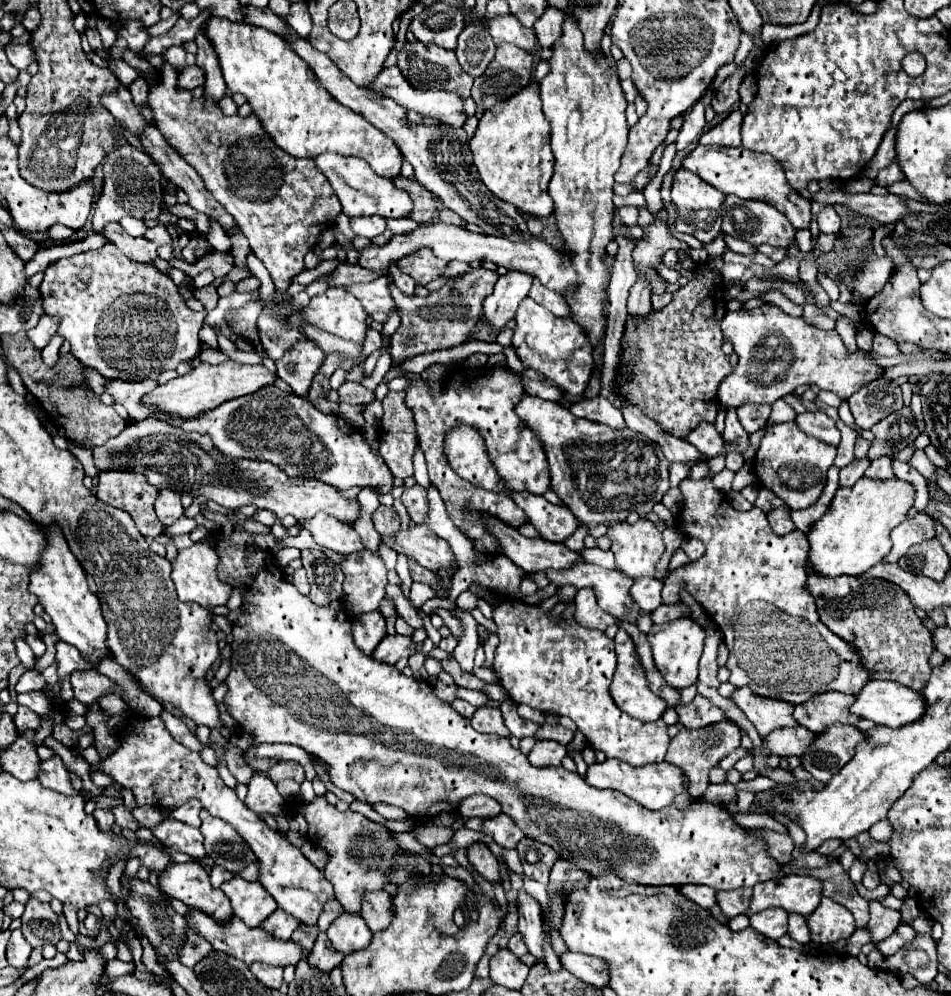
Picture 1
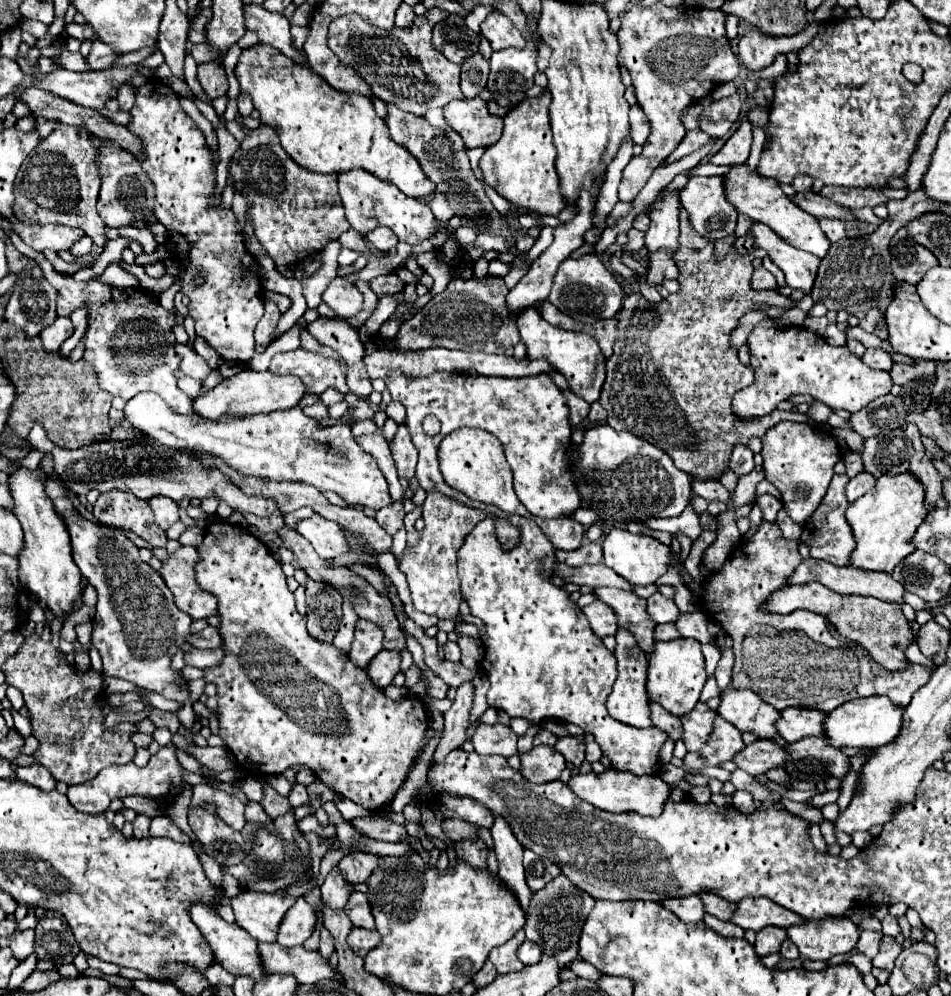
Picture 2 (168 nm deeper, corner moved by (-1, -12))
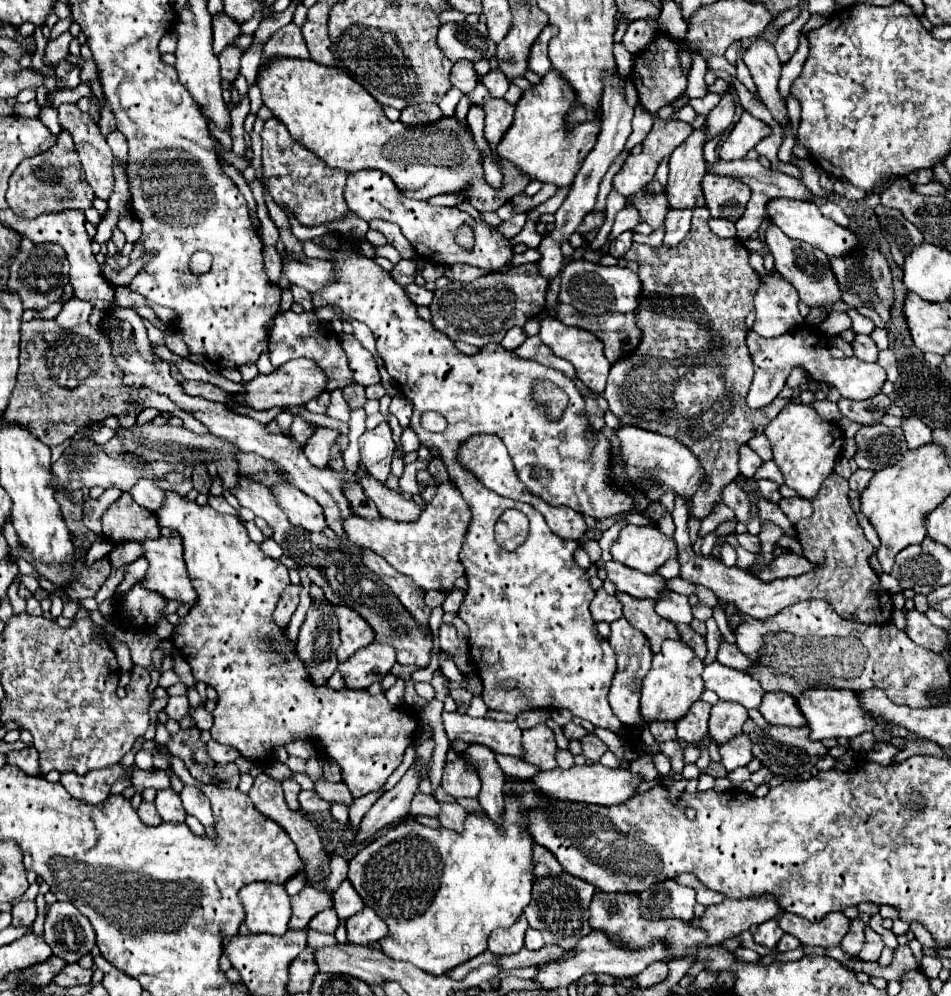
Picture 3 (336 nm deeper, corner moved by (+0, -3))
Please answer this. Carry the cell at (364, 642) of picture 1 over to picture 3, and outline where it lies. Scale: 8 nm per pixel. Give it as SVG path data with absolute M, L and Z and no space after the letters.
M341 605L335 607L335 615L339 619L339 635L341 635L339 663L345 663L355 651L371 645L375 641L375 633L369 627L369 623L349 607Z

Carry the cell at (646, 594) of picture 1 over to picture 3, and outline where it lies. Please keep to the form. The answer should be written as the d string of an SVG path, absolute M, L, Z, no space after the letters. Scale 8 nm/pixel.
M661 591L655 603L655 611L671 623L689 623L693 619L687 597L675 591Z

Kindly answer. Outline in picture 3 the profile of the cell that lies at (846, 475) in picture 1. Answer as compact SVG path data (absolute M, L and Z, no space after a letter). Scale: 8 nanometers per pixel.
M857 469L851 477L849 477L849 487L855 491L863 491L869 485L869 479L873 477L873 471L865 471L865 469Z

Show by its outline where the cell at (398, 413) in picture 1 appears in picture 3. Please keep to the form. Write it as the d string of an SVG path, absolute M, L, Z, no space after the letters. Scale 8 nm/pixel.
M405 427L403 433L401 433L401 447L403 447L405 455L419 449L419 439L417 439L417 435L409 427Z

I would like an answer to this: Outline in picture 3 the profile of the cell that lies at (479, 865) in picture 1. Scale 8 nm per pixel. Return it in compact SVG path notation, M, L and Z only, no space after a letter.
M441 803L441 815L439 821L445 829L453 829L457 833L463 831L467 819L467 811L457 803Z

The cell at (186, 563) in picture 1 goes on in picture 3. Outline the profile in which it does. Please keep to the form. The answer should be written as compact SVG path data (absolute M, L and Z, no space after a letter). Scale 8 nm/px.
M181 537L149 539L143 541L143 547L143 555L149 559L149 569L143 577L143 585L155 589L167 599L187 601L193 605L197 601L197 593L185 569Z

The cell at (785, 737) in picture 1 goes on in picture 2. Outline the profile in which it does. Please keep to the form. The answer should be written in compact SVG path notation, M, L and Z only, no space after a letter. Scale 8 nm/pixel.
M770 740L752 742L744 746L742 752L738 752L738 756L734 756L734 764L744 772L748 772L750 776L758 776L770 768L784 766L784 760L786 760L786 750Z

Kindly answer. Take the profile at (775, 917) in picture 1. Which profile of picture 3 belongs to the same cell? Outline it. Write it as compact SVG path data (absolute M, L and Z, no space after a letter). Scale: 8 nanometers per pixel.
M771 919L771 921L761 923L761 925L757 927L757 931L753 933L755 943L765 945L765 947L775 947L781 937L783 937L783 929L779 927L777 919Z

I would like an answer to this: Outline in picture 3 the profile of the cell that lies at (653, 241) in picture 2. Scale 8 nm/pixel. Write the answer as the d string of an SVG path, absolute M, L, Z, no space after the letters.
M703 129L693 131L669 159L669 179L665 185L665 197L669 209L695 209L703 205L701 197L701 175L707 173L703 159L705 145Z

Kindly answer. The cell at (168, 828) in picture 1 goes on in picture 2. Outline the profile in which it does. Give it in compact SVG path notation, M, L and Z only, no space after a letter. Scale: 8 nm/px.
M162 814L152 818L152 826L150 826L150 836L160 836L160 838L170 838L176 842L184 842L190 844L190 838L172 822L170 816Z

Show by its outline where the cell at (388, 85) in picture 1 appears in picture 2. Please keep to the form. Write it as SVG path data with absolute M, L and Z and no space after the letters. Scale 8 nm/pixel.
M482 98L472 100L452 100L448 106L444 106L446 120L450 126L462 136L466 148L488 148L490 144L498 142L502 136L502 116L494 116L488 110L488 102Z

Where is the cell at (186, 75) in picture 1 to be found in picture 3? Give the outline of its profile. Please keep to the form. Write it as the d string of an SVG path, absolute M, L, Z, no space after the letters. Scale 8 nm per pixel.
M227 47L219 53L219 65L221 65L221 77L229 83L235 81L237 73L239 73L239 57L241 57L241 49L237 47Z

